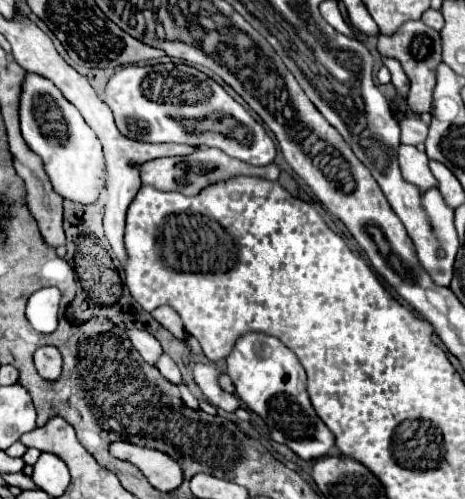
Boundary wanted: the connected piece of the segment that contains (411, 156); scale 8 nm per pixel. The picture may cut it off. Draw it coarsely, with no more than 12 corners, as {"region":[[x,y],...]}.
{"region":[[401,145],[397,159],[407,183],[421,191],[437,187],[425,153]]}

